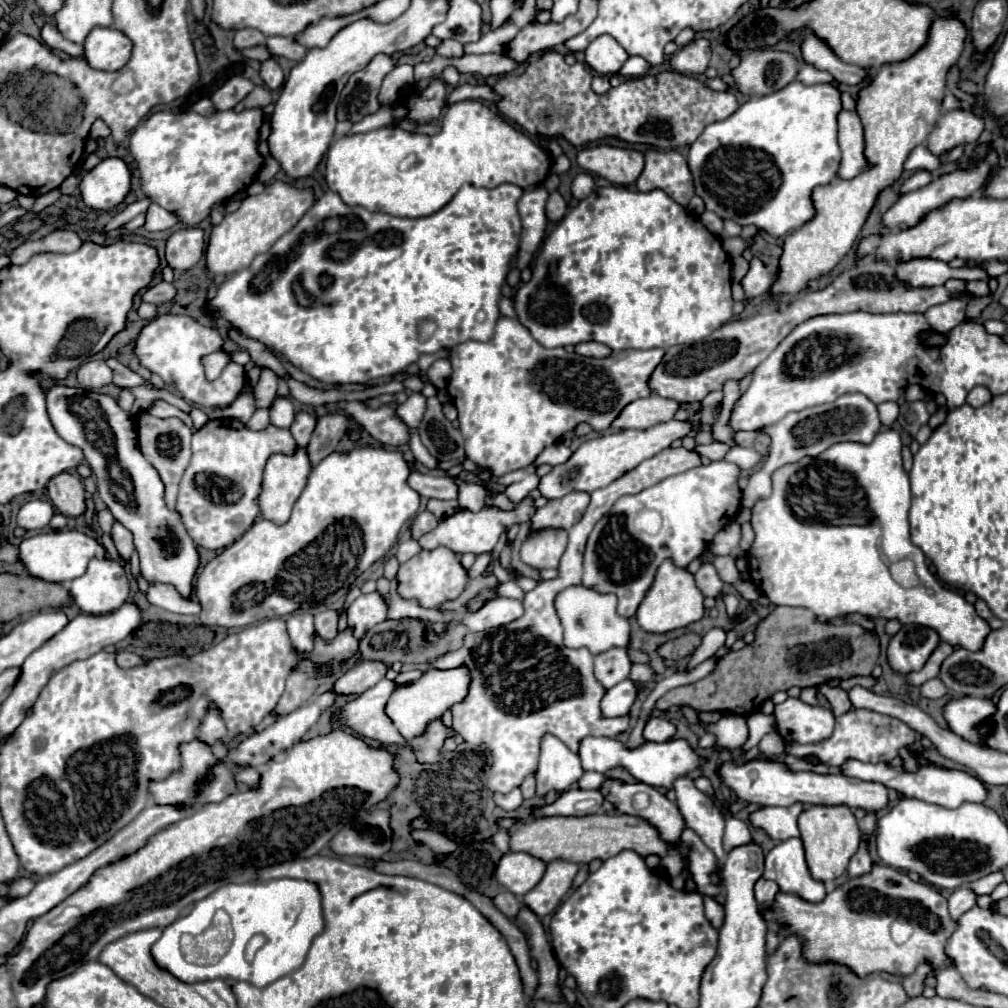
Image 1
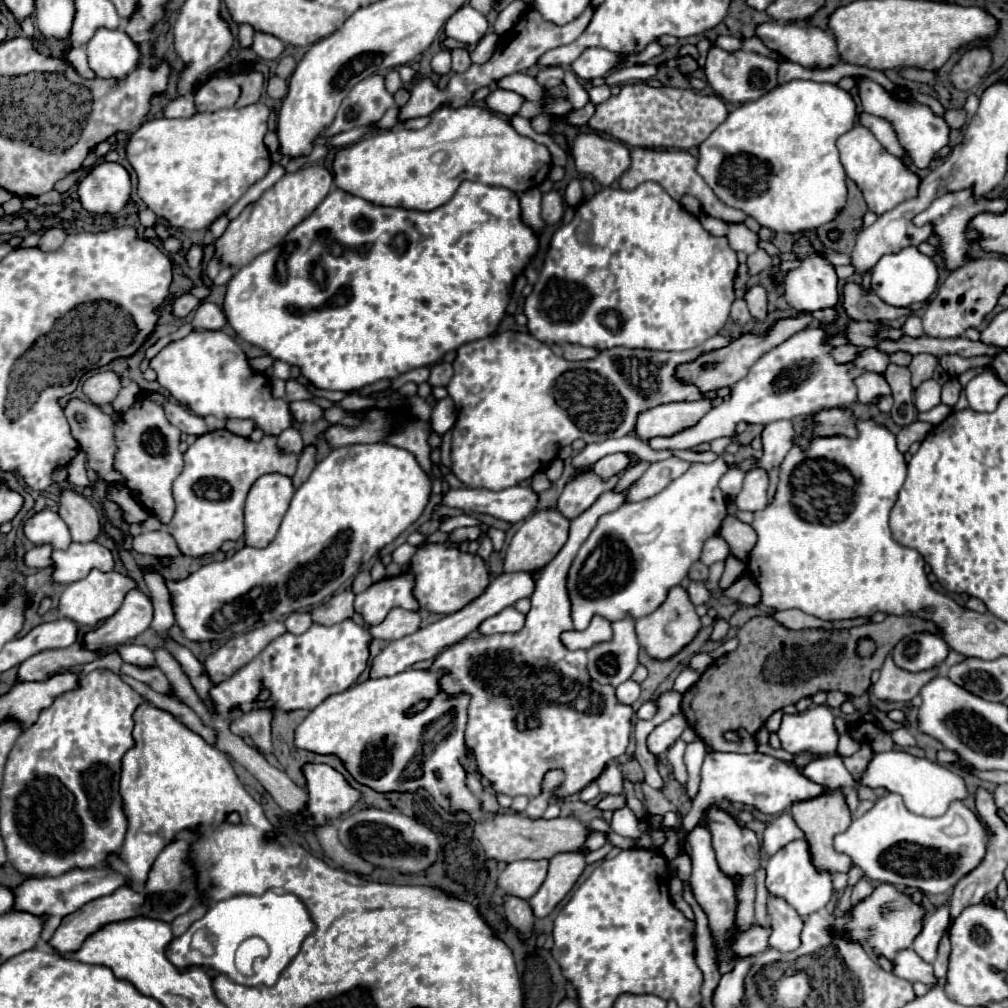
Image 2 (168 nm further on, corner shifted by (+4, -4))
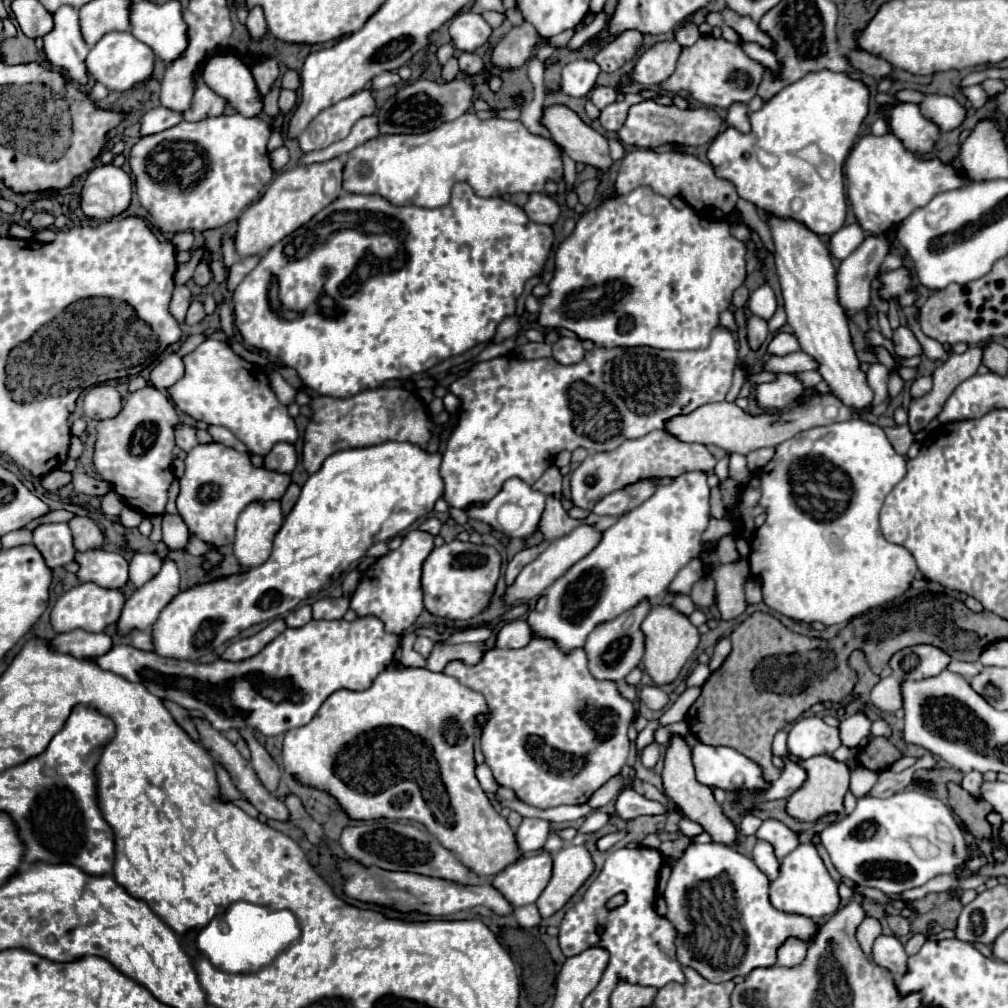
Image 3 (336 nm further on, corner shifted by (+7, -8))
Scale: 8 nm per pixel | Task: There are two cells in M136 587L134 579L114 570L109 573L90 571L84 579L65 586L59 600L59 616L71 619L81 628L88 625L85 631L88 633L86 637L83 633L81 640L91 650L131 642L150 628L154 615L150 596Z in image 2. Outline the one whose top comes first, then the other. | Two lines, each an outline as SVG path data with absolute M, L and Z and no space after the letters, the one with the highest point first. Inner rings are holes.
M100 570L90 571L84 579L65 586L59 600L59 616L71 619L81 628L88 625L86 629L95 629L101 622L116 614L127 593L136 587L137 584L134 579L114 570L109 573Z
M137 588L127 593L116 614L81 637L85 647L97 650L131 642L147 631L152 623L154 608L150 596Z

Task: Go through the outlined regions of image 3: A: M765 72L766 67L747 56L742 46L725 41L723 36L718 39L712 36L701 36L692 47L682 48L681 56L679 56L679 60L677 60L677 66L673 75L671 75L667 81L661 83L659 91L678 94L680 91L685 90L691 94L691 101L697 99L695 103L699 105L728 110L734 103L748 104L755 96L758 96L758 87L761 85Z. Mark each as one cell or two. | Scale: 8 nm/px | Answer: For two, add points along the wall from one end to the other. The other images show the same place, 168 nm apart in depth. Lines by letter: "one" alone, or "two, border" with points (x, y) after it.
A: one

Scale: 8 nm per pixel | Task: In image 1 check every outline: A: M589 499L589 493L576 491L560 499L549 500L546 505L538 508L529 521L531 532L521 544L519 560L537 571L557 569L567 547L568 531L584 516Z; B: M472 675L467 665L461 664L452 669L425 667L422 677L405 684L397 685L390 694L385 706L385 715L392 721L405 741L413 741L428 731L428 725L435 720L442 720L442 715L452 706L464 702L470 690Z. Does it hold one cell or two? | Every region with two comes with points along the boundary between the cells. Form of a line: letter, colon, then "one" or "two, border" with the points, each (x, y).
A: two, border (531, 532), (542, 529), (564, 529), (567, 532)
B: one

